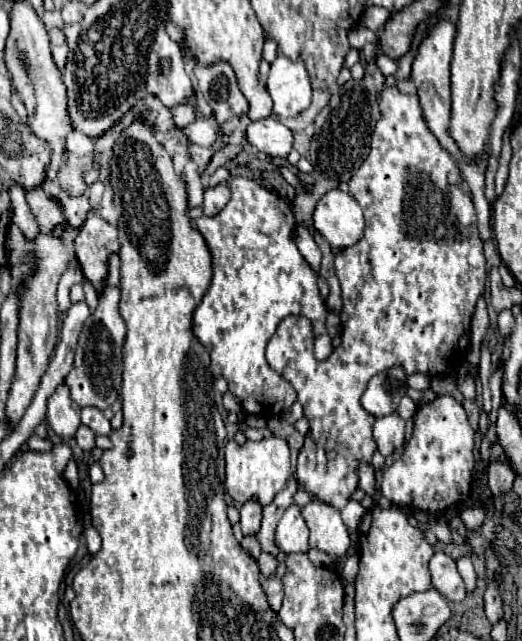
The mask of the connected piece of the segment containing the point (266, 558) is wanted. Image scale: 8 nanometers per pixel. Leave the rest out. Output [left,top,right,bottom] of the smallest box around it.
[258,552,278,576]

